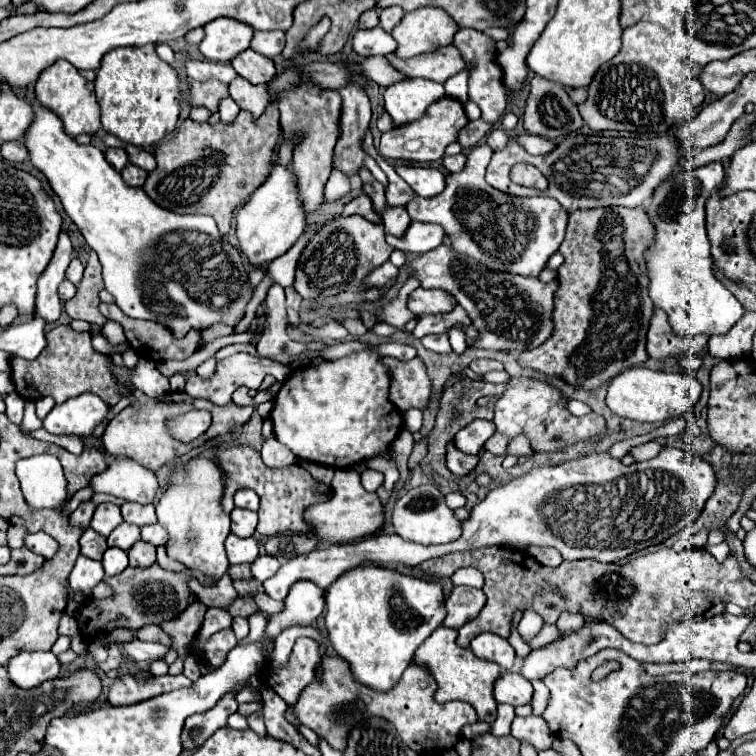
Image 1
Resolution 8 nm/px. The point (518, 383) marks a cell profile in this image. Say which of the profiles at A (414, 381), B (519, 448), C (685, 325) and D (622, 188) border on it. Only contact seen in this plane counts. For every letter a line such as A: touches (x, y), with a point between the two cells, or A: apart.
A: apart
B: touches (515, 436)
C: apart
D: apart

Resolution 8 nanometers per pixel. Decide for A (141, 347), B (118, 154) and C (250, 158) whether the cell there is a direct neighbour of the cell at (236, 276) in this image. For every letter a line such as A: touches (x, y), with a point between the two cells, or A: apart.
A: touches (156, 321)
B: touches (110, 163)
C: touches (180, 213)

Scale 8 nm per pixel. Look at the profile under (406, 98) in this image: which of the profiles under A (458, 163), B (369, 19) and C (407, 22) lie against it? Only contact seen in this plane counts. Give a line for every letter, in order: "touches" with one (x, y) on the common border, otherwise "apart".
A: apart
B: apart
C: apart

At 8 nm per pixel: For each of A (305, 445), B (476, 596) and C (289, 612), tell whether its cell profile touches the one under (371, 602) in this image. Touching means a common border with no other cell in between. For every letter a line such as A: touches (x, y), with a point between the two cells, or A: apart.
A: apart
B: touches (446, 612)
C: touches (324, 599)

